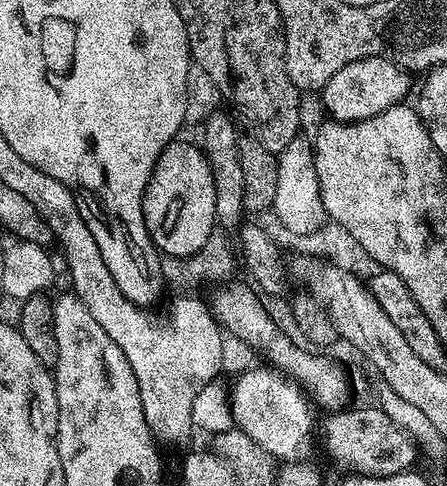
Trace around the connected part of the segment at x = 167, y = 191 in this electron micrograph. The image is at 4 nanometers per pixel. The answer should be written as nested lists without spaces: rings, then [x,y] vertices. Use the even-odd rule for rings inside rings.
[[[177,138],[166,146],[166,150],[162,150],[144,191],[142,210],[146,230],[163,255],[188,257],[201,250],[217,227],[217,222],[214,178],[203,151],[197,145],[195,148],[184,138]]]

